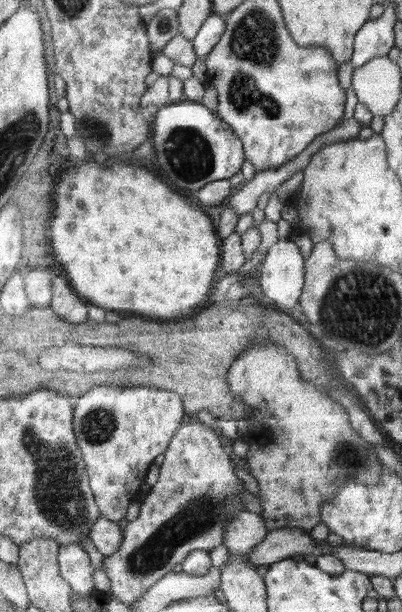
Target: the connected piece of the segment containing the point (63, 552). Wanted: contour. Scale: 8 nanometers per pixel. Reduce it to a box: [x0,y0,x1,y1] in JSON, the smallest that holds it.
[59,544,96,596]

